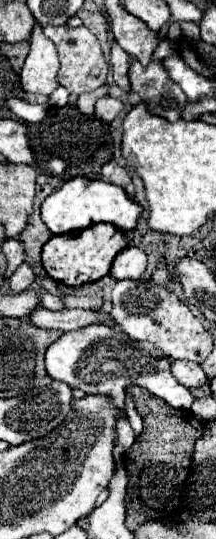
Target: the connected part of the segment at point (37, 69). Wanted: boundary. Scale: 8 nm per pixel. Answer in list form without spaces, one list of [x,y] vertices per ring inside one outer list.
[[[39,24],[33,26],[29,42],[31,50],[20,73],[20,86],[28,93],[49,96],[59,86],[57,48],[43,36]]]

